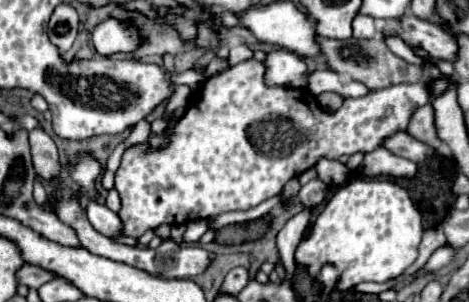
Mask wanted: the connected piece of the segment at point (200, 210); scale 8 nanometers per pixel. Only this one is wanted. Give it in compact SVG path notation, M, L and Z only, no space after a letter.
M247 59L205 79L197 89L197 97L173 129L165 129L157 135L151 133L147 141L125 149L121 165L115 171L115 189L121 197L119 217L125 225L125 235L141 237L145 231L157 229L163 223L183 225L195 219L211 219L227 211L247 211L277 195L289 179L311 169L321 157L339 159L341 155L369 153L377 149L381 137L405 131L413 111L443 95L453 81L453 77L441 77L431 83L417 81L393 85L389 89L371 91L359 99L345 99L337 111L323 111L317 99L305 89L267 87L263 73L263 63Z

